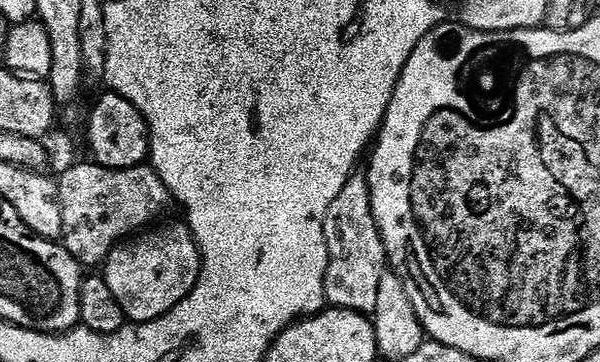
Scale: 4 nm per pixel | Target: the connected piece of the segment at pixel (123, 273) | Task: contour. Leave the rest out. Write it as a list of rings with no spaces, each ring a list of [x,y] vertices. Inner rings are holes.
[[[179,223],[172,227],[155,225],[136,234],[130,241],[124,241],[111,250],[102,264],[103,280],[109,285],[113,297],[117,297],[117,305],[125,309],[131,323],[160,319],[197,285],[203,257],[190,227]]]

